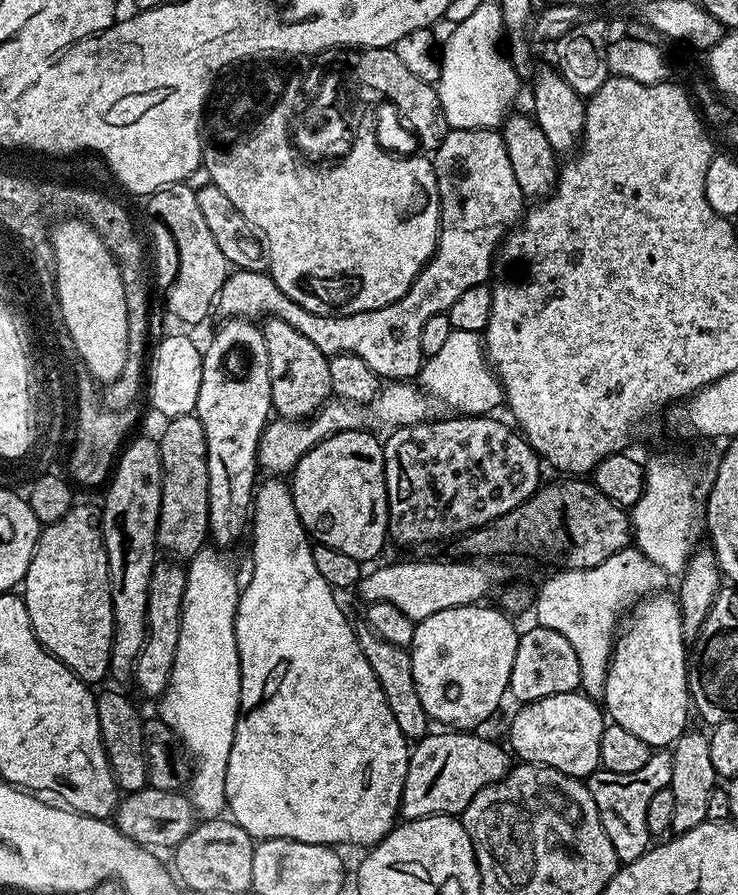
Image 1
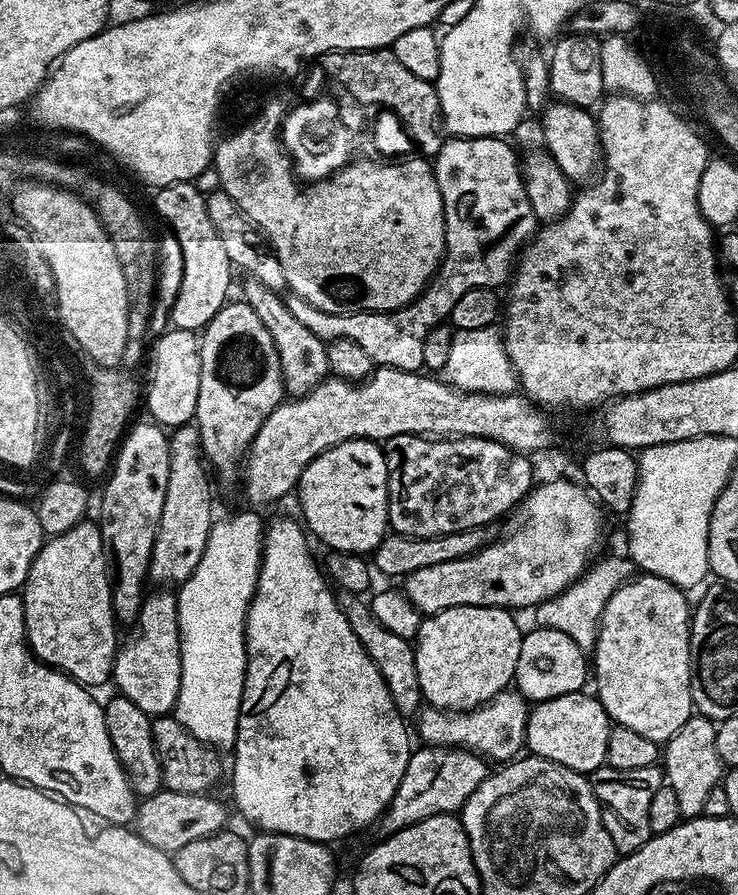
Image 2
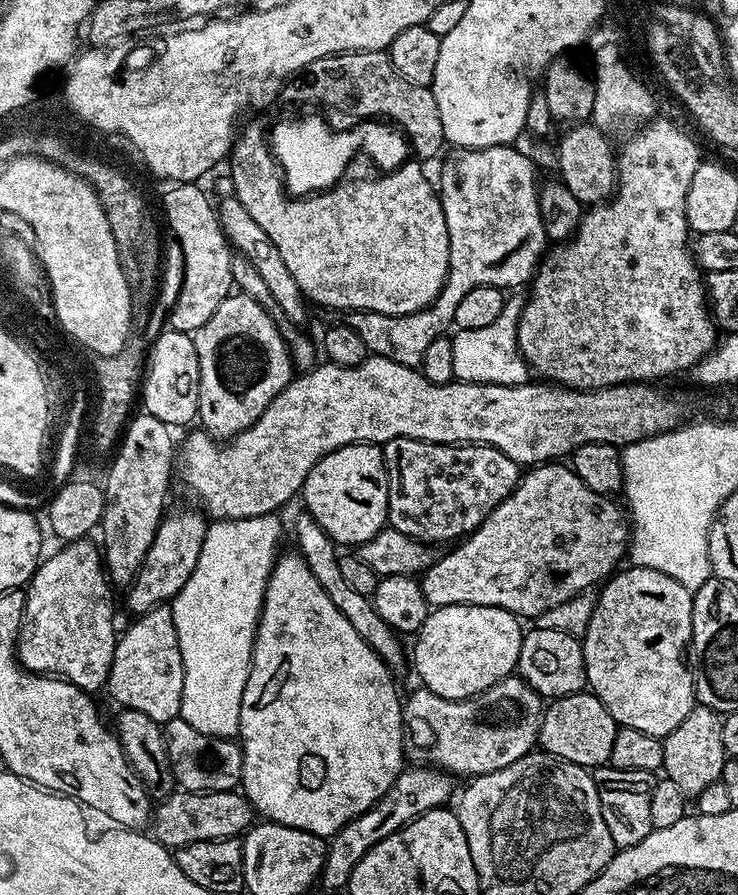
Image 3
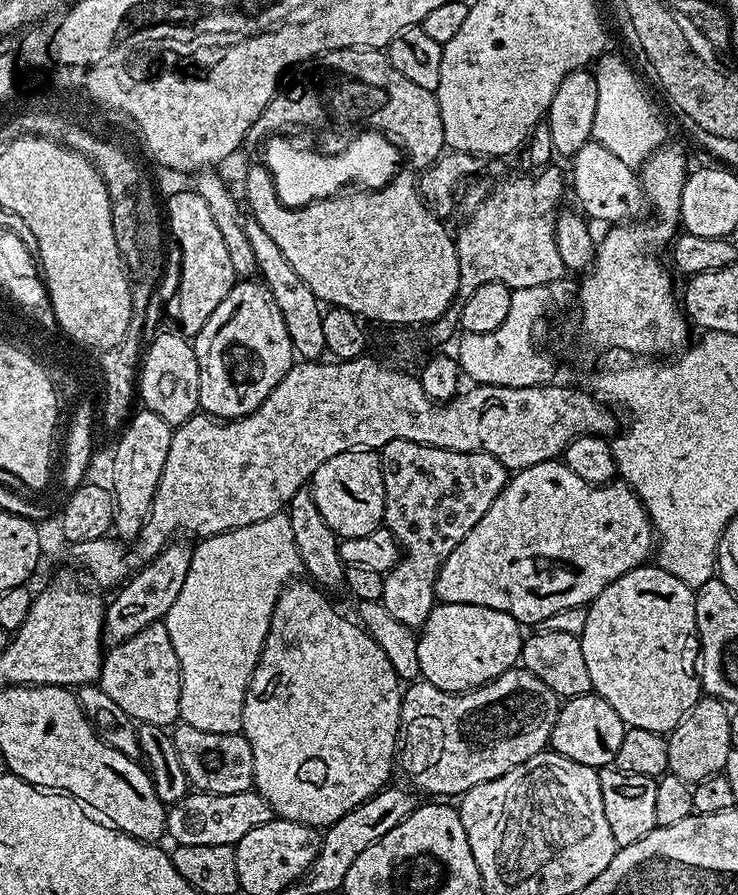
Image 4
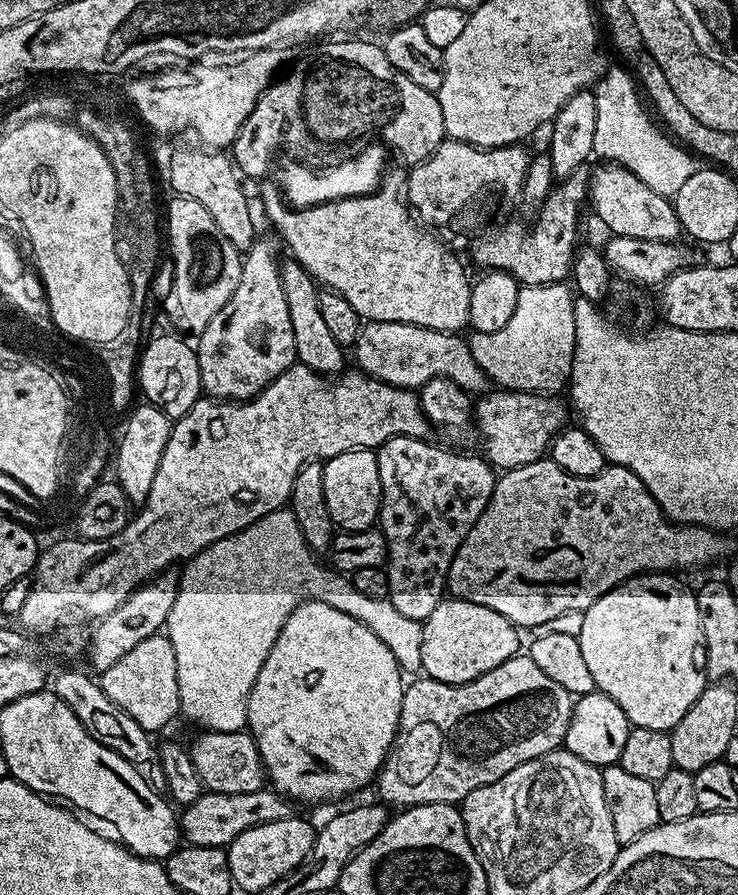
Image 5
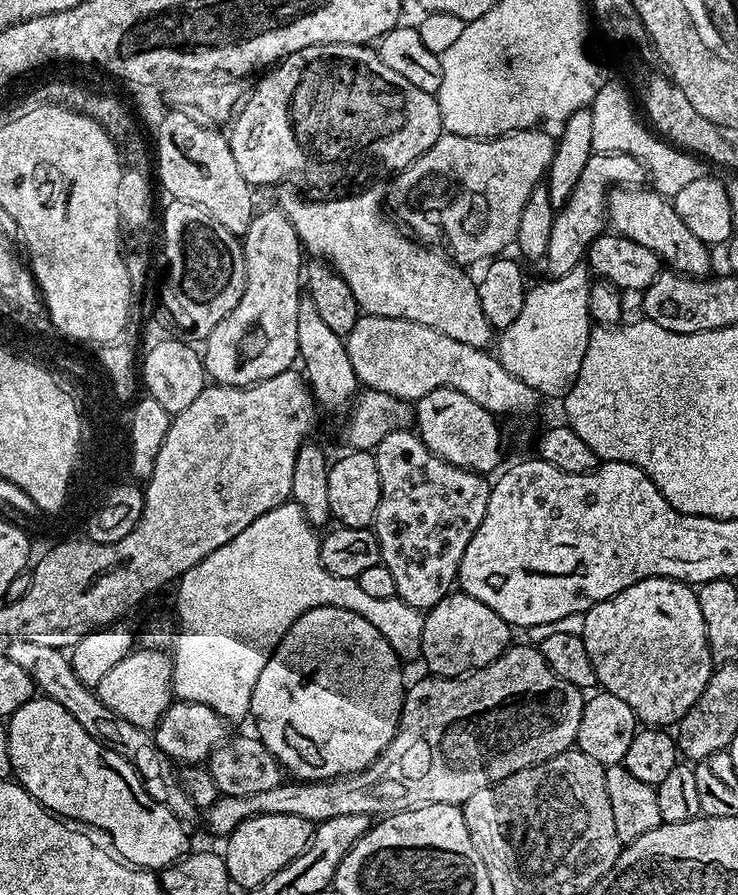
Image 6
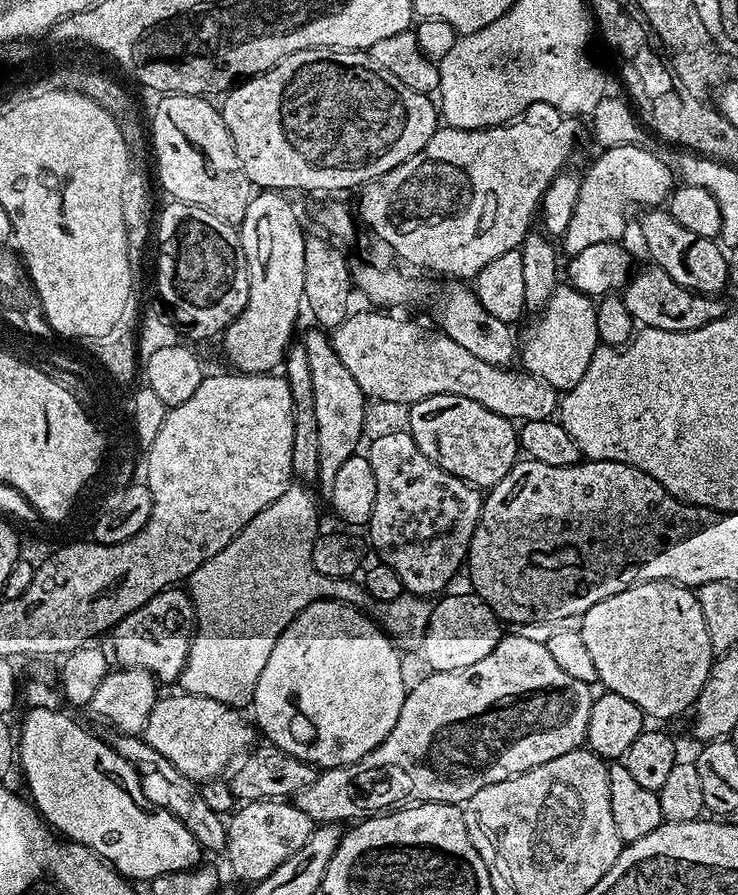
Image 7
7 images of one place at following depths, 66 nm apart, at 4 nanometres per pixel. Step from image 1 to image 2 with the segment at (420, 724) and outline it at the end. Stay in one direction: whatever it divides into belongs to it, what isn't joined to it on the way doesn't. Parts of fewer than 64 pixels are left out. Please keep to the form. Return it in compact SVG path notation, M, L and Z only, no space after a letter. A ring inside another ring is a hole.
M340 592L338 603L340 609L346 614L346 622L350 622L350 630L354 630L358 642L362 642L362 646L374 662L378 674L382 674L382 678L386 682L386 690L390 690L390 698L396 709L405 718L415 717L425 703L425 699L420 689L418 662L413 641L398 638L398 634L386 630L386 626L382 626L382 622L378 622L378 618L374 618L369 601L361 598L357 593Z

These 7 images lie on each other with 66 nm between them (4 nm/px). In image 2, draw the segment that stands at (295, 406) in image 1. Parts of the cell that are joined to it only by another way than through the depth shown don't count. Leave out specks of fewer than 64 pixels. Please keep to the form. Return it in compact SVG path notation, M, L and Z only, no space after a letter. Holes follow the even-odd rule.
M247 277L243 281L244 294L242 300L247 303L255 314L258 314L259 321L266 326L274 342L274 348L277 350L278 362L281 366L281 382L283 391L289 397L295 398L304 396L316 384L320 384L329 375L327 366L327 343L314 334L314 330L306 330L294 314L290 314L285 297L273 288L262 286L258 278Z

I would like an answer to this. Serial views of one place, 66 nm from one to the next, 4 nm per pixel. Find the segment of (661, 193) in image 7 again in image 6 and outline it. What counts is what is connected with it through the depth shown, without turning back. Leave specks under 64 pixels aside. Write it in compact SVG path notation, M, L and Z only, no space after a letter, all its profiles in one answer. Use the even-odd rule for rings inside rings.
M600 152L591 156L586 162L586 170L582 170L582 178L578 178L578 186L574 186L570 198L553 218L546 257L547 275L555 278L570 274L585 259L588 247L605 231L608 193L611 189L617 186L640 186L645 180L644 165L632 156Z

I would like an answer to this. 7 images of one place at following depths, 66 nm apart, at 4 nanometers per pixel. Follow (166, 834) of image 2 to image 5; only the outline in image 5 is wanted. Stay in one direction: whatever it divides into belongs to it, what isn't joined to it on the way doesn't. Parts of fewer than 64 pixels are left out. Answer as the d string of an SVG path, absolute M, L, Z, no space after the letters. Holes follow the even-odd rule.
M271 787L259 788L250 794L222 794L221 792L205 791L198 802L187 805L179 813L178 823L183 839L188 844L224 848L232 843L242 830L250 830L266 822L278 822L294 815L293 801L280 795ZM184 812L184 813L183 813Z

